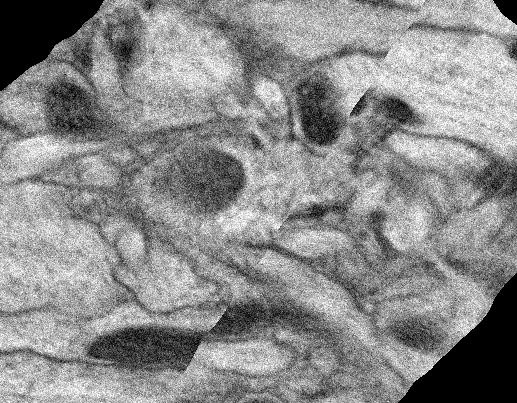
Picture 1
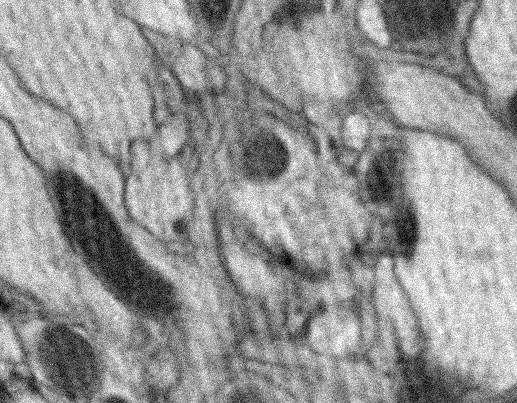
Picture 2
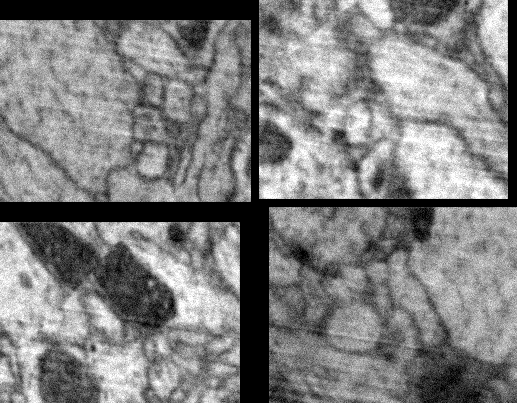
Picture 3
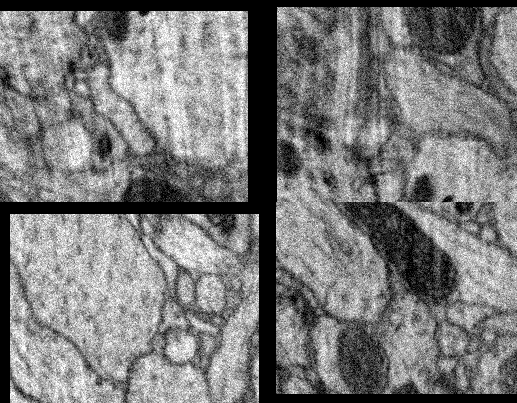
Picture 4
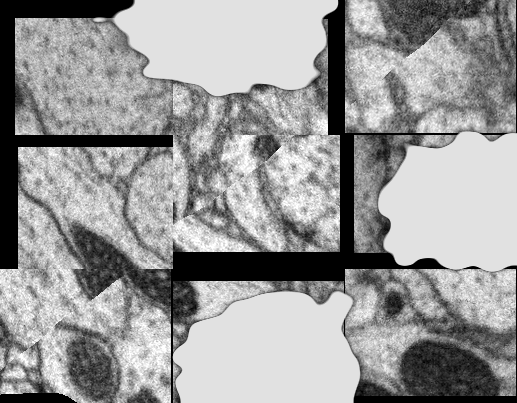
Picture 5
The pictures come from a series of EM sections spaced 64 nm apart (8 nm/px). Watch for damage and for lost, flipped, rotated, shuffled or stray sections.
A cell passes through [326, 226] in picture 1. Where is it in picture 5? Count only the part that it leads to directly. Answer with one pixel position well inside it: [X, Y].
[244, 193]

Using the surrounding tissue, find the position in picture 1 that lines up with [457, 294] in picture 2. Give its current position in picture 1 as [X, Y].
[468, 104]

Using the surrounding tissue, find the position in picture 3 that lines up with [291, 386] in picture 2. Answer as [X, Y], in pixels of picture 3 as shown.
[311, 382]

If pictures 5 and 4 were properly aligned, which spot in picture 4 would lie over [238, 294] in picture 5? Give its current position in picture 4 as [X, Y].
[493, 272]

